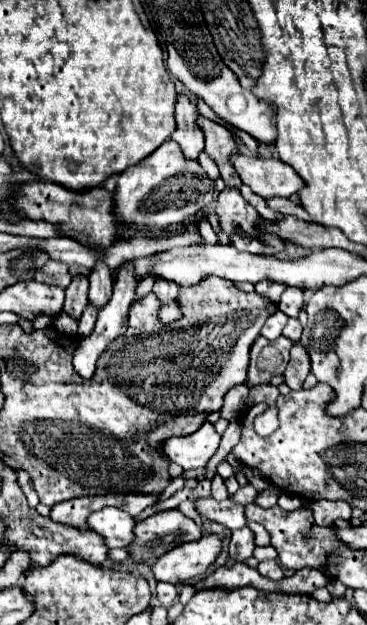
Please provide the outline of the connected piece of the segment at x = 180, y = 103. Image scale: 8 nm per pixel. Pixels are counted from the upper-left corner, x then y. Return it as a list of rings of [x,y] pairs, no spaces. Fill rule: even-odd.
[[[179,95],[175,105],[175,119],[177,129],[171,135],[173,141],[181,147],[181,153],[185,153],[185,159],[195,161],[199,153],[203,151],[203,133],[197,127],[197,107],[187,95]]]

